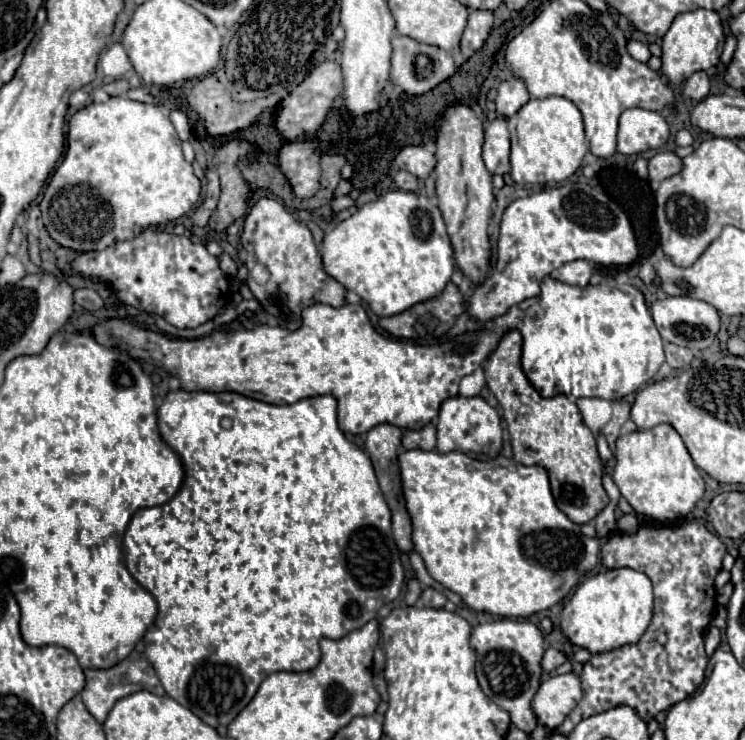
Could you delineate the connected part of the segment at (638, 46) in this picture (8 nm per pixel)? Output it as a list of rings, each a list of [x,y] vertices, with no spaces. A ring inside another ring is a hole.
[[[628,41],[628,53],[636,59],[636,61],[642,61],[642,63],[648,63],[648,59],[652,57],[648,45],[640,43],[640,41]]]

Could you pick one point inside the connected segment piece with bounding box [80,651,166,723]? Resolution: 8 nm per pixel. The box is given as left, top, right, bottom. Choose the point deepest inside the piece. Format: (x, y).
(104, 687)

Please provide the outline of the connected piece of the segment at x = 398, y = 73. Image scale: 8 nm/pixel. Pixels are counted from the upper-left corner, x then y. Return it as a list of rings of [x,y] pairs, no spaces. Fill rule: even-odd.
[[[402,35],[392,37],[392,47],[394,47],[394,53],[392,53],[390,79],[406,95],[424,95],[430,89],[434,89],[438,83],[442,83],[454,75],[454,59],[444,49],[418,43],[418,41],[414,41],[410,37],[402,37]]]

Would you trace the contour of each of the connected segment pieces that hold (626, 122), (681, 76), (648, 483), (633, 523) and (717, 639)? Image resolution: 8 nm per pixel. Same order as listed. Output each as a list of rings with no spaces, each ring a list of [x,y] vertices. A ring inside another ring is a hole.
[[[626,109],[618,125],[618,153],[638,155],[648,149],[660,149],[670,137],[668,123],[656,111]]]
[[[696,9],[680,13],[674,19],[670,31],[662,39],[662,75],[666,75],[670,83],[682,83],[696,71],[714,69],[720,63],[722,49],[724,49],[724,27],[716,11]]]
[[[656,425],[644,431],[620,435],[616,441],[616,465],[612,479],[634,513],[656,521],[686,517],[704,493],[704,479],[698,473],[682,437],[672,425]]]
[[[624,513],[624,515],[618,519],[618,529],[626,531],[626,533],[634,533],[634,531],[638,529],[638,519],[636,519],[636,515]]]
[[[717,627],[707,628],[704,634],[705,651],[708,656],[712,656],[721,643],[721,632]]]

